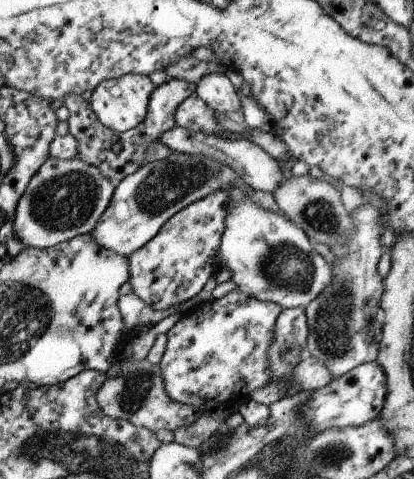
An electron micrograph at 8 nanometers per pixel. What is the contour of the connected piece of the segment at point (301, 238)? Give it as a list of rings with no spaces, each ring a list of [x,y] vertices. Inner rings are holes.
[[[238,188],[227,191],[229,203],[224,218],[224,229],[219,241],[218,259],[230,271],[230,280],[236,289],[248,297],[261,302],[272,302],[281,309],[303,308],[310,303],[332,281],[331,265],[314,252],[307,235],[282,213],[268,211],[251,202]]]

